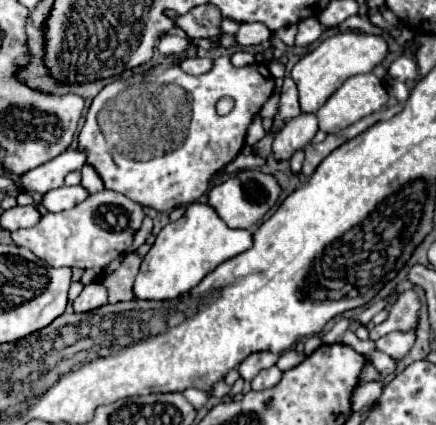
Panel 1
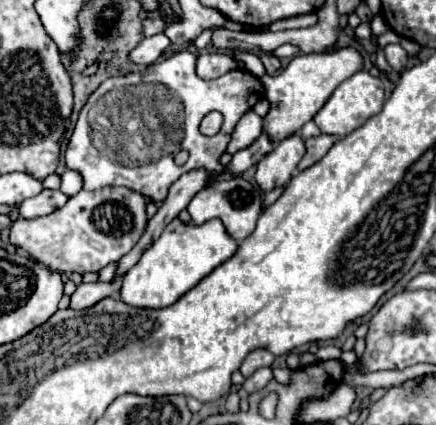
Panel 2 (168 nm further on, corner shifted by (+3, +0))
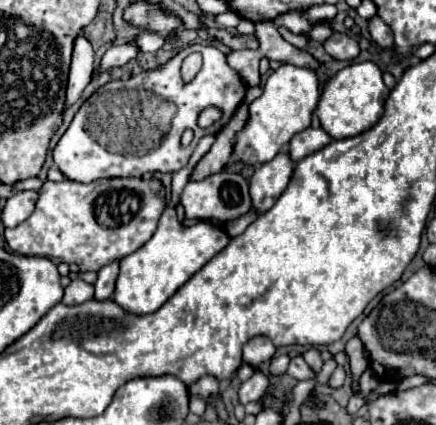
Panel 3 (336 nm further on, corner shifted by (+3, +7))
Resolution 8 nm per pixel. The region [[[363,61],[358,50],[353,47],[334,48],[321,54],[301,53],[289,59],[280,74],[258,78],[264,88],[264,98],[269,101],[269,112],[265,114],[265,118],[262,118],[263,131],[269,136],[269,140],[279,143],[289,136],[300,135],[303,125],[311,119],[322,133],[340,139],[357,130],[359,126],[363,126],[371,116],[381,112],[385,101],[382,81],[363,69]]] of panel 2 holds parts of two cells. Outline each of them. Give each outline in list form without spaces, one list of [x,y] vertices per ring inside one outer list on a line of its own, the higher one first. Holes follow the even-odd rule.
[[[353,47],[334,48],[321,54],[301,53],[289,59],[280,74],[258,78],[264,88],[264,98],[269,101],[269,112],[262,118],[263,131],[269,136],[269,140],[279,143],[289,136],[300,135],[303,125],[323,108],[334,89],[364,68],[363,61],[358,50]]]
[[[364,69],[359,70],[334,89],[323,108],[313,117],[313,122],[322,133],[336,136],[337,139],[344,138],[344,136],[357,130],[359,126],[363,126],[364,122],[369,120],[371,116],[381,112],[385,101],[383,90],[380,78],[371,75]]]

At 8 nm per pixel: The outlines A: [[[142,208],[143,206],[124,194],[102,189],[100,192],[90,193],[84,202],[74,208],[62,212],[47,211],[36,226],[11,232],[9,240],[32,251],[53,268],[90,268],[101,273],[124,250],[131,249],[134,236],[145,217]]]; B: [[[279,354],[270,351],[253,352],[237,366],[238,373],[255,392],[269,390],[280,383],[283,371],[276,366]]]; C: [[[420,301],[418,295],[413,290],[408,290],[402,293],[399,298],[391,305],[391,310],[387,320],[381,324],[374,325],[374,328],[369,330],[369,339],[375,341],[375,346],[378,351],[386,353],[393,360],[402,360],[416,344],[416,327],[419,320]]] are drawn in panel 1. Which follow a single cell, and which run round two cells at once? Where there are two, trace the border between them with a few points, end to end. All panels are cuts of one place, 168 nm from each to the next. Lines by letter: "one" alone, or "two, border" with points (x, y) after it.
A: one
B: two, border (275, 365), (262, 369), (249, 383)
C: two, border (414, 328), (392, 330), (375, 341)

